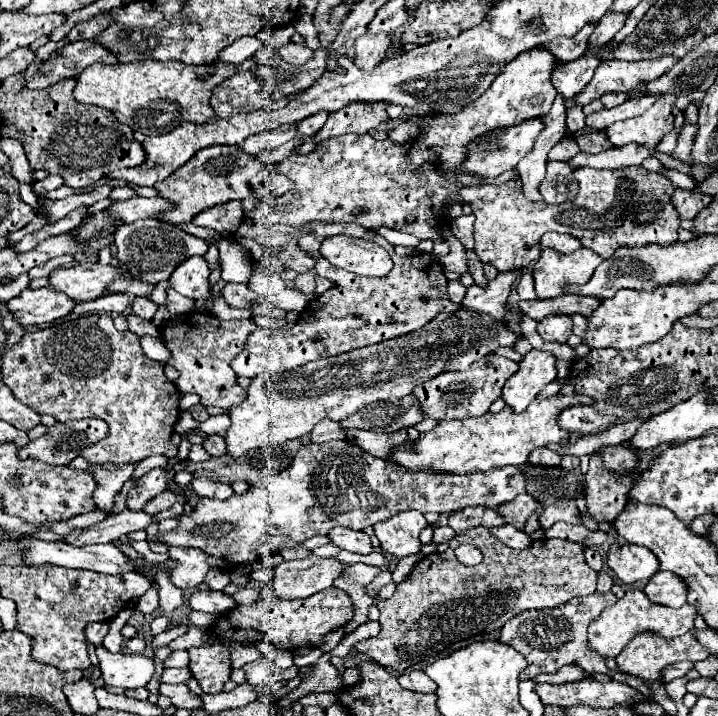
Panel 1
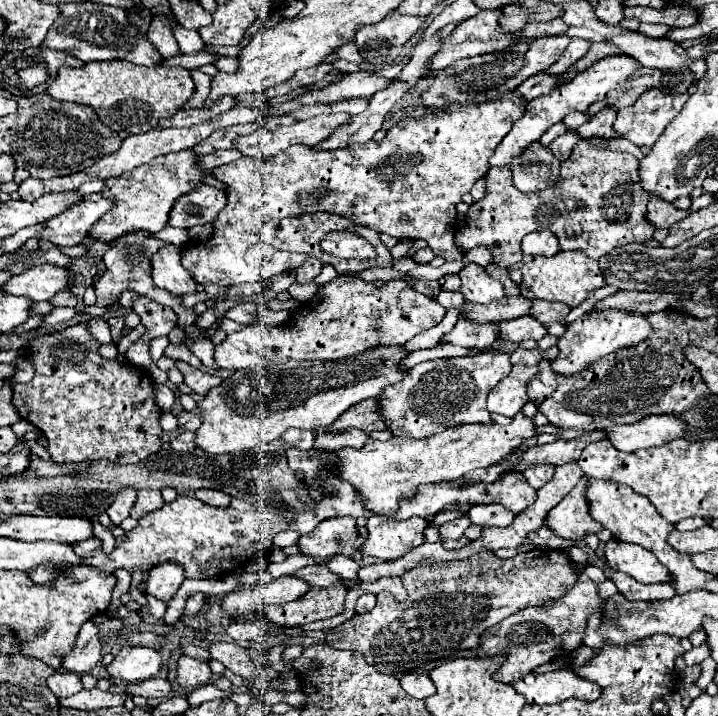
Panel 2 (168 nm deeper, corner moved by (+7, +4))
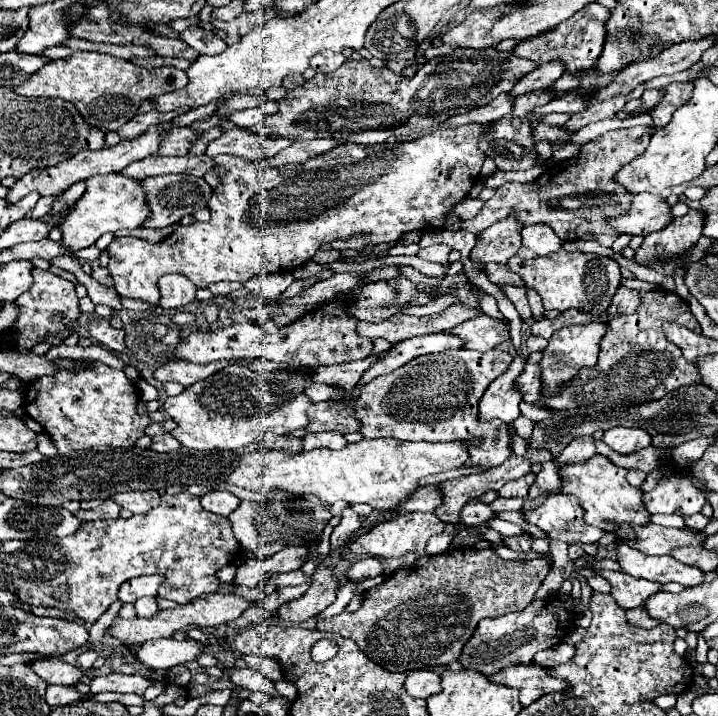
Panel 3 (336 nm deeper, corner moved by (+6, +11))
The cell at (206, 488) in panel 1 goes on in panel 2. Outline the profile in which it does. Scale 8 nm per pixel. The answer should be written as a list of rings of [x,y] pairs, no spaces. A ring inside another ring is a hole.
[[[196,490],[194,496],[200,502],[214,506],[214,508],[226,508],[226,506],[230,506],[230,500],[232,500],[232,496],[228,496],[224,492],[216,492],[216,490]]]

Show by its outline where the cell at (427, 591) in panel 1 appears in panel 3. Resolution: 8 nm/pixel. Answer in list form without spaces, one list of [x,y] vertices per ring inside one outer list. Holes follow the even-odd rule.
[[[451,549],[421,557],[421,565],[399,569],[381,585],[365,591],[359,611],[343,611],[319,621],[319,631],[353,639],[365,655],[389,671],[427,669],[459,659],[465,643],[483,617],[523,611],[551,571],[545,557],[505,561],[485,549]]]

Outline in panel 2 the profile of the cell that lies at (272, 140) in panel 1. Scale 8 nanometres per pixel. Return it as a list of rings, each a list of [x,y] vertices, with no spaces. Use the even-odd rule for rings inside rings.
[[[252,124],[246,126],[232,126],[232,128],[220,128],[220,132],[212,132],[212,136],[208,136],[208,140],[202,140],[200,144],[196,144],[196,148],[190,148],[196,154],[212,154],[216,150],[226,150],[232,148],[234,138],[252,132]]]

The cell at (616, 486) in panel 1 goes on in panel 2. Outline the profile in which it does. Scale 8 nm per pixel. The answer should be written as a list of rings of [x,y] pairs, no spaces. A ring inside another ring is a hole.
[[[582,478],[572,488],[572,492],[548,512],[544,524],[556,536],[568,538],[568,540],[582,540],[584,536],[596,534],[598,530],[602,530],[602,526],[588,512],[588,502],[584,498],[586,484],[588,484],[588,478]]]

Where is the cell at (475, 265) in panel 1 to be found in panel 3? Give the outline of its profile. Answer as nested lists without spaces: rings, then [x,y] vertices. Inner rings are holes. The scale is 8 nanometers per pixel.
[[[467,123],[461,127],[439,127],[433,133],[427,133],[419,139],[413,141],[399,141],[395,145],[389,147],[389,143],[381,143],[381,145],[359,145],[359,143],[343,143],[331,151],[325,151],[301,165],[285,165],[285,167],[263,167],[263,163],[259,161],[247,161],[235,155],[217,155],[213,157],[215,161],[215,173],[221,177],[221,185],[215,189],[215,195],[209,199],[209,211],[211,211],[211,219],[207,223],[199,223],[195,221],[193,225],[187,227],[179,227],[177,231],[173,231],[165,241],[161,243],[149,243],[137,237],[121,237],[115,239],[107,251],[109,251],[109,265],[107,269],[113,275],[115,281],[115,289],[119,295],[123,297],[135,297],[145,301],[147,305],[151,305],[153,309],[157,309],[160,300],[160,292],[157,285],[157,279],[165,273],[183,273],[185,277],[189,277],[195,285],[207,287],[213,281],[237,281],[237,283],[245,283],[257,275],[265,275],[265,273],[277,273],[277,271],[293,271],[297,267],[301,267],[303,263],[307,263],[325,243],[337,239],[337,237],[351,237],[355,233],[369,233],[371,235],[371,243],[393,243],[395,239],[399,239],[403,233],[409,231],[435,231],[435,229],[443,229],[445,221],[447,221],[447,213],[453,209],[455,203],[459,203],[461,199],[465,199],[469,195],[469,191],[473,189],[473,185],[479,179],[479,171],[483,167],[485,161],[485,153],[479,149],[479,141],[489,135],[493,131],[493,123]]]

